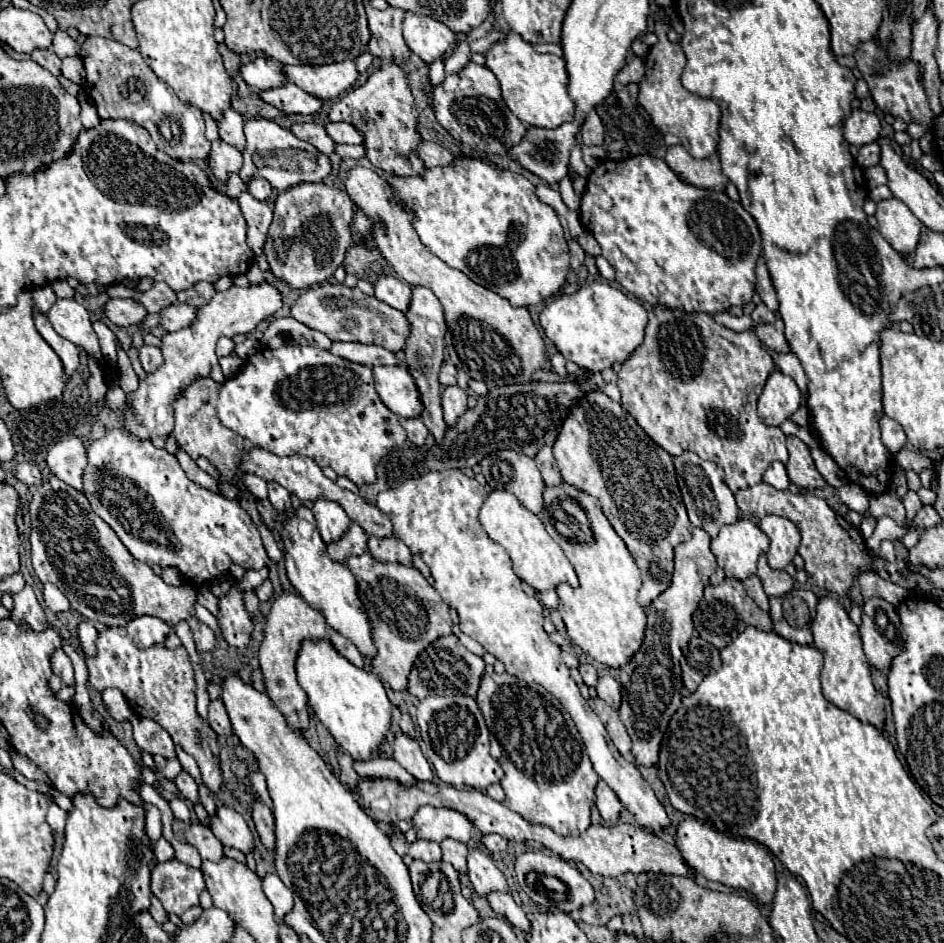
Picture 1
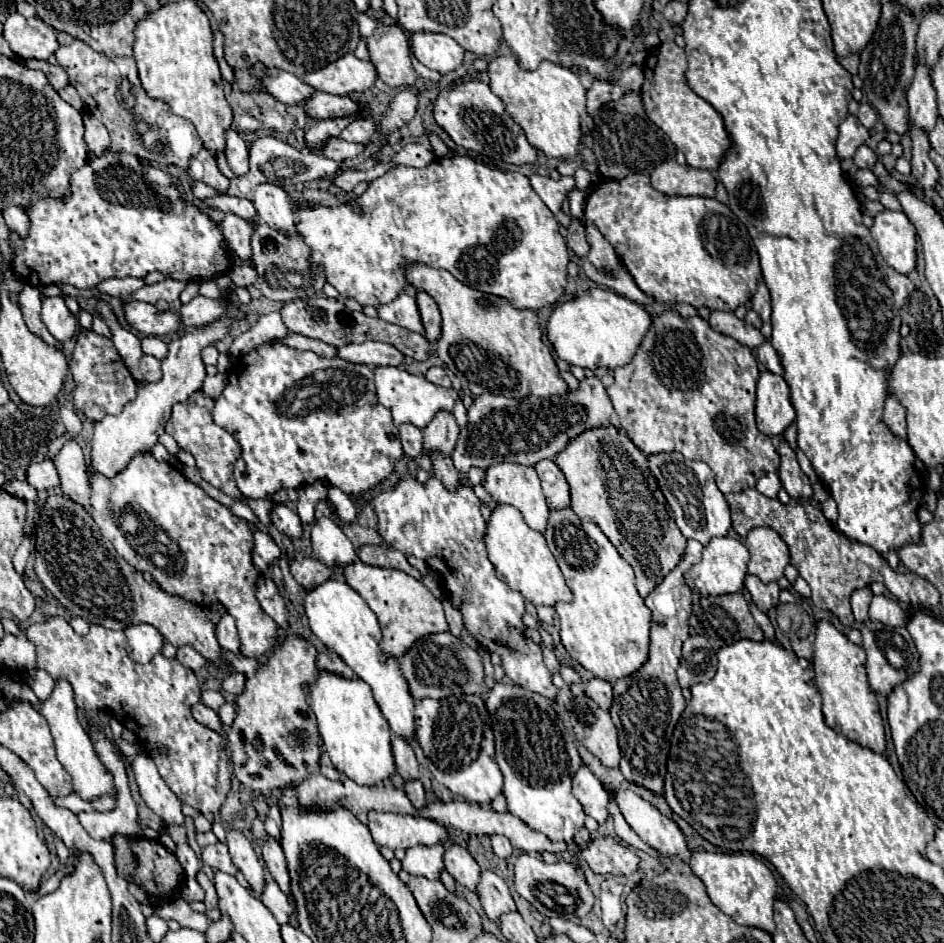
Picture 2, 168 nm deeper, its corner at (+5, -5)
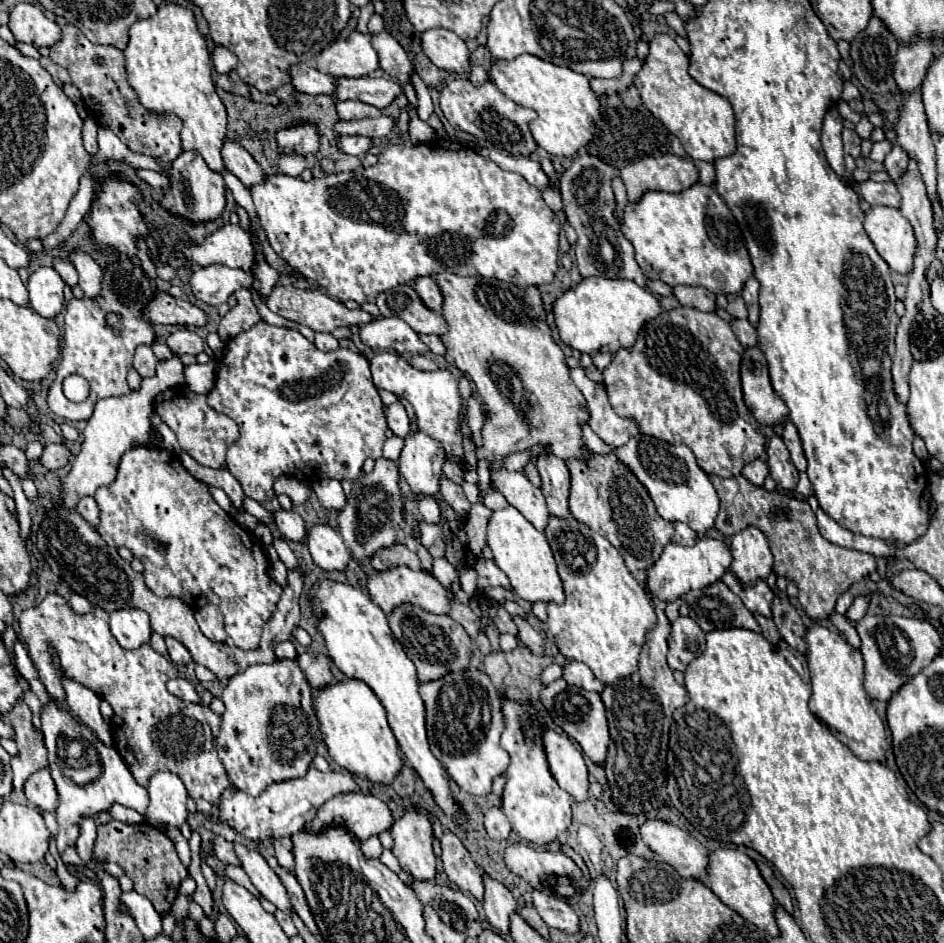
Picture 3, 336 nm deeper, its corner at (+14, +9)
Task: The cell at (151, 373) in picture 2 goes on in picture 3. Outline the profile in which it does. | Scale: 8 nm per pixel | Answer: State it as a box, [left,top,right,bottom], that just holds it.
[133,346,157,378]

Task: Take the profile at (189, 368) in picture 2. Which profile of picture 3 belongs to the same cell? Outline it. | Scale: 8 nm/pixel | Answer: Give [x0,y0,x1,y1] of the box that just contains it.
[59,356,183,510]

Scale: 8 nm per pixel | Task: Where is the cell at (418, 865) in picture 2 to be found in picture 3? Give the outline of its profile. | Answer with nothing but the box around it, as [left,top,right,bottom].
[391,808,435,880]

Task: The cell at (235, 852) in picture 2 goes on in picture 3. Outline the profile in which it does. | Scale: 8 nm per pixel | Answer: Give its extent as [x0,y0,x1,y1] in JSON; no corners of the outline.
[235,844,293,916]

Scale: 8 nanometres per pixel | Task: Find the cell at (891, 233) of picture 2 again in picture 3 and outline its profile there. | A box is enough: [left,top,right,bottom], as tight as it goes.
[863,206,915,274]

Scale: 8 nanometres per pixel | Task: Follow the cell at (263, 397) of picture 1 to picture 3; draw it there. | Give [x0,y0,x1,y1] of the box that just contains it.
[207,324,387,504]

